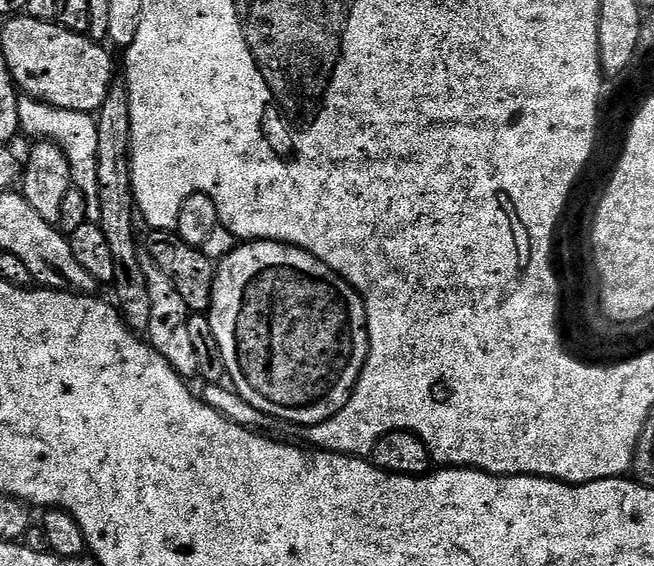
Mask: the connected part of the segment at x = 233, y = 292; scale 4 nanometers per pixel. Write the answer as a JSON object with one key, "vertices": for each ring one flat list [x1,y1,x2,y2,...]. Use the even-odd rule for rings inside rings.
{"vertices":[[254,240,241,243,221,264,217,263,214,268,212,281,212,306,206,315,213,327,214,337,217,338,218,348,222,352,225,363,227,379,231,387,250,406,262,410,267,416,273,416,276,421,289,420,292,424,320,424,323,420,329,420,346,402,352,393,352,387,360,372,364,369,364,363,368,357,368,319,364,309,364,300,337,272,330,266,326,266,316,256,311,256,304,248,295,248,293,244,279,244,277,240]]}

